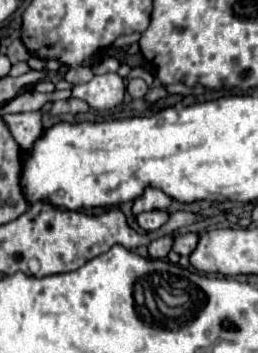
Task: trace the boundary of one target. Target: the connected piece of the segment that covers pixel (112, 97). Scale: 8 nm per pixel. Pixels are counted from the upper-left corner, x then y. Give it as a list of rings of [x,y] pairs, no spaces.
[[[104,73],[104,75],[94,75],[88,83],[76,85],[72,89],[72,97],[84,99],[92,109],[104,111],[112,109],[124,99],[124,79],[118,73]]]

